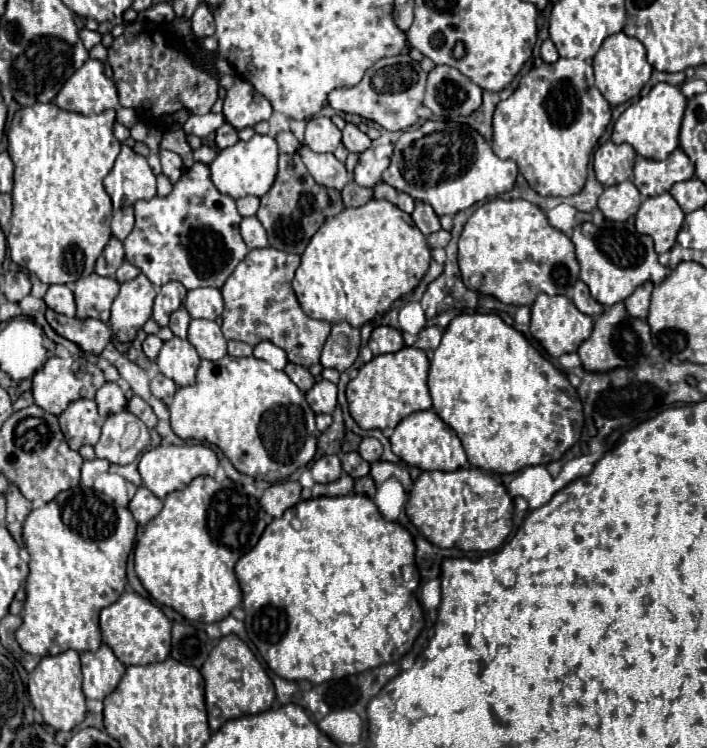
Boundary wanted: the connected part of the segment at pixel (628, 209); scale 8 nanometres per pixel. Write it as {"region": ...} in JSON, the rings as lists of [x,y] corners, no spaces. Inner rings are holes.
{"region":[[[631,181],[611,185],[599,197],[599,209],[611,221],[627,221],[637,213],[641,205],[641,195]]]}

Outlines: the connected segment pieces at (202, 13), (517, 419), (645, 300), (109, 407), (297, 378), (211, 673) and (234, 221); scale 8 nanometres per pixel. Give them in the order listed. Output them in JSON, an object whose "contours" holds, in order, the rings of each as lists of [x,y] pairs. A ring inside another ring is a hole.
{"contours":[[[[199,3],[199,7],[195,9],[193,17],[191,17],[191,25],[193,25],[193,33],[197,39],[209,37],[215,33],[215,21],[213,21],[213,11],[205,5]]],[[[495,313],[457,315],[443,333],[429,369],[433,411],[457,433],[473,467],[493,473],[517,473],[529,465],[547,465],[571,449],[583,429],[583,407],[567,375],[535,349],[523,333]]],[[[643,283],[641,287],[637,287],[637,291],[633,291],[633,295],[629,295],[629,299],[625,299],[625,305],[627,305],[629,315],[639,317],[639,319],[645,319],[647,317],[651,289],[653,289],[653,283]]],[[[105,383],[99,391],[97,391],[97,397],[95,397],[97,405],[99,405],[99,415],[101,417],[107,417],[107,415],[113,415],[113,413],[119,413],[127,407],[127,399],[123,395],[123,391],[119,389],[117,383]]],[[[287,363],[287,367],[285,367],[283,371],[289,375],[289,379],[291,379],[303,393],[309,391],[309,389],[313,387],[313,383],[315,383],[315,379],[313,379],[313,375],[309,373],[307,367],[301,367],[301,365],[295,365],[295,363]]],[[[225,635],[209,653],[209,659],[201,667],[205,679],[205,701],[209,713],[209,727],[217,731],[229,719],[237,719],[251,713],[267,711],[275,701],[275,687],[255,653],[237,635]]],[[[195,161],[191,169],[183,171],[181,179],[175,183],[173,191],[167,197],[155,195],[149,201],[135,203],[135,227],[123,241],[125,257],[135,267],[139,267],[155,287],[161,287],[169,281],[179,281],[187,289],[197,287],[221,289],[227,277],[239,265],[239,261],[249,253],[247,245],[241,239],[239,223],[241,215],[235,207],[235,199],[229,199],[229,195],[221,195],[221,191],[213,187],[213,181],[209,179],[209,165]]]]}

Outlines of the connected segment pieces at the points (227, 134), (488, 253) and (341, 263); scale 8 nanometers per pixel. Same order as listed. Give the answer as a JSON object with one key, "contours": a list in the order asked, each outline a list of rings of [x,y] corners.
{"contours":[[[[223,123],[223,125],[217,129],[215,143],[217,143],[217,147],[219,147],[219,149],[231,147],[231,145],[235,145],[237,141],[239,141],[239,137],[237,137],[237,131],[235,131],[235,127],[233,127],[233,125]]],[[[491,199],[467,219],[459,237],[459,267],[469,289],[493,295],[509,305],[531,305],[539,293],[567,295],[579,279],[579,263],[571,239],[551,227],[545,211],[525,199]]],[[[371,199],[361,207],[345,207],[341,213],[325,219],[301,255],[301,265],[293,279],[293,290],[309,317],[329,323],[347,321],[353,327],[361,327],[377,313],[387,311],[397,299],[411,293],[427,273],[429,261],[429,245],[411,215],[403,213],[385,199]]]]}

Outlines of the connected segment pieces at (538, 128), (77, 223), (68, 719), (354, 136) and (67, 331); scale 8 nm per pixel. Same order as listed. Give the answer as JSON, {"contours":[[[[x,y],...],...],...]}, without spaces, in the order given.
{"contours":[[[[559,59],[549,65],[533,67],[521,77],[515,93],[501,101],[493,115],[493,153],[499,159],[517,163],[519,173],[529,181],[531,189],[539,195],[575,195],[583,189],[587,179],[589,157],[611,121],[611,107],[593,83],[593,67],[583,59]]],[[[35,103],[15,111],[11,127],[7,131],[9,155],[15,163],[13,179],[13,215],[11,231],[7,235],[7,247],[11,259],[35,273],[43,283],[73,283],[95,271],[95,261],[101,255],[105,243],[111,239],[111,199],[103,189],[103,177],[111,171],[121,143],[113,135],[115,111],[103,111],[101,115],[81,115],[63,111],[55,103]]],[[[65,651],[55,657],[43,657],[41,663],[29,675],[27,691],[35,711],[41,713],[43,723],[57,731],[71,731],[85,719],[85,695],[81,691],[81,663],[77,651]]],[[[347,123],[343,129],[343,145],[353,153],[363,153],[371,147],[371,139],[353,123]]],[[[45,311],[47,323],[65,339],[77,343],[85,355],[99,355],[111,341],[111,329],[99,319],[77,319],[57,315],[55,311]]]]}

